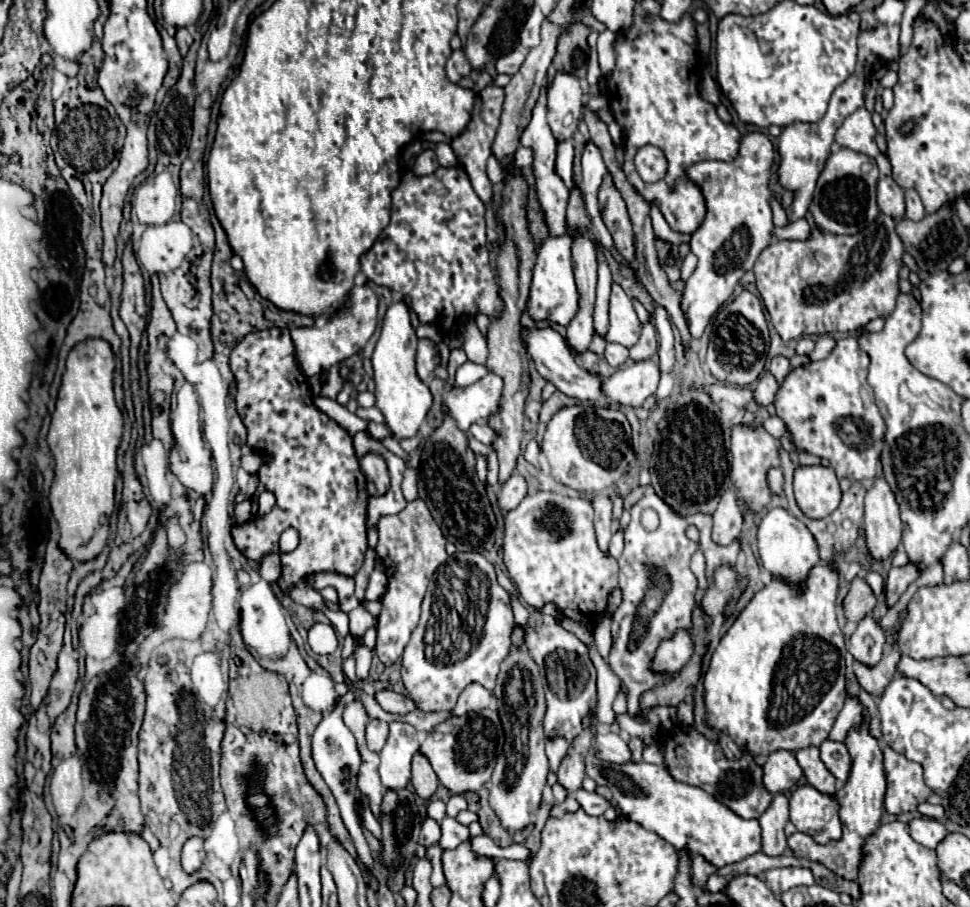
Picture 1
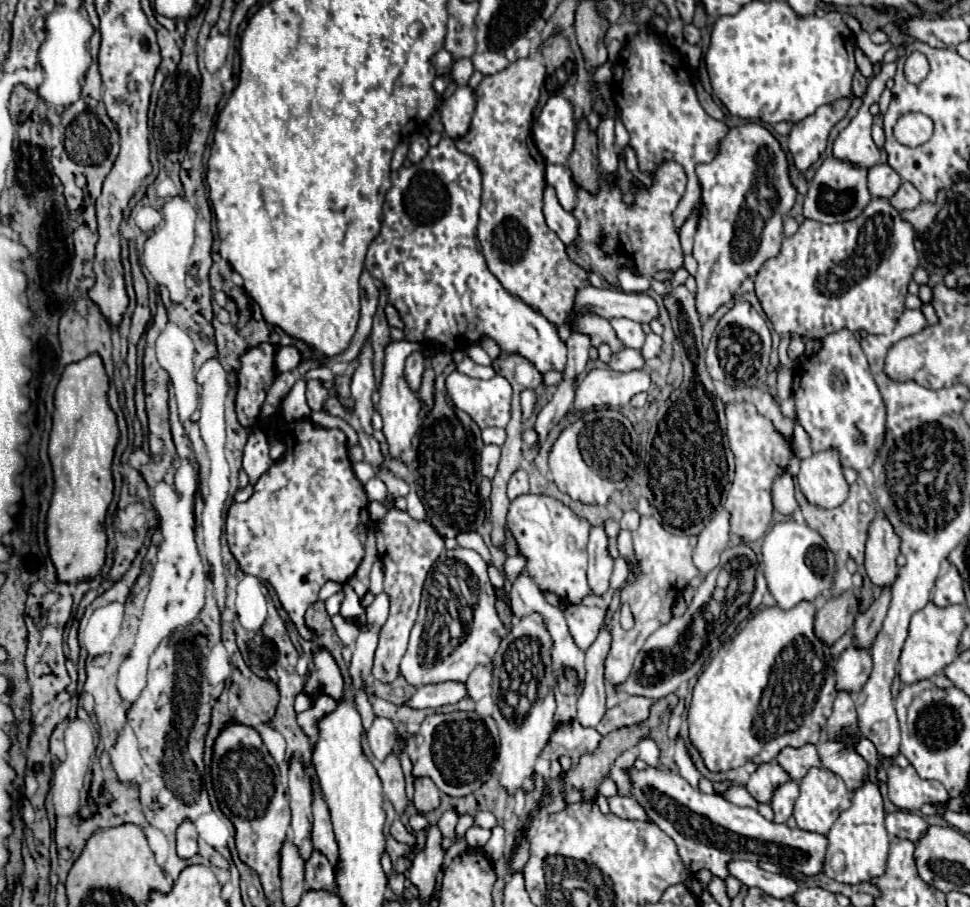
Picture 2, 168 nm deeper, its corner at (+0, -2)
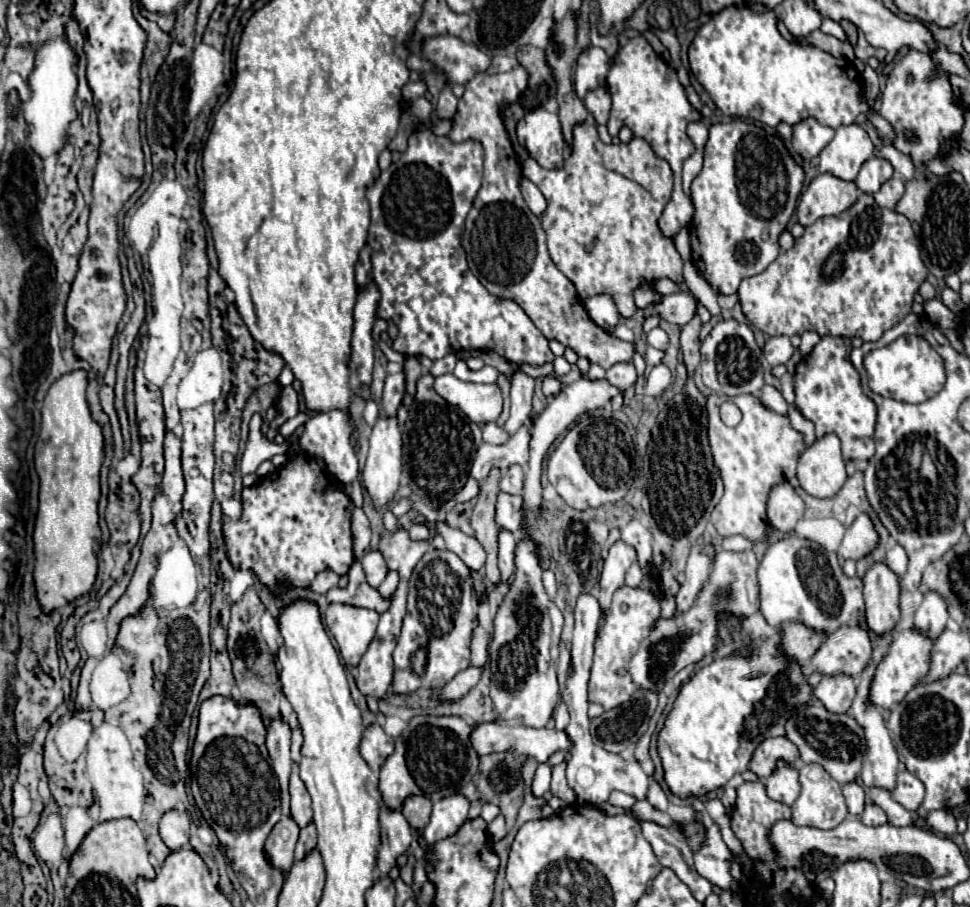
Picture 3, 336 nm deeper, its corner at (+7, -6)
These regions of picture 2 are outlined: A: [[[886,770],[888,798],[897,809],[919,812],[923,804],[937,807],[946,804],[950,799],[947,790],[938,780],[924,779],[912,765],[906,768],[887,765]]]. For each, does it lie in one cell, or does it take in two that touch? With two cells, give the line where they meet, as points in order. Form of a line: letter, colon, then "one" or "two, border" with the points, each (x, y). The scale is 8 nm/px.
A: one

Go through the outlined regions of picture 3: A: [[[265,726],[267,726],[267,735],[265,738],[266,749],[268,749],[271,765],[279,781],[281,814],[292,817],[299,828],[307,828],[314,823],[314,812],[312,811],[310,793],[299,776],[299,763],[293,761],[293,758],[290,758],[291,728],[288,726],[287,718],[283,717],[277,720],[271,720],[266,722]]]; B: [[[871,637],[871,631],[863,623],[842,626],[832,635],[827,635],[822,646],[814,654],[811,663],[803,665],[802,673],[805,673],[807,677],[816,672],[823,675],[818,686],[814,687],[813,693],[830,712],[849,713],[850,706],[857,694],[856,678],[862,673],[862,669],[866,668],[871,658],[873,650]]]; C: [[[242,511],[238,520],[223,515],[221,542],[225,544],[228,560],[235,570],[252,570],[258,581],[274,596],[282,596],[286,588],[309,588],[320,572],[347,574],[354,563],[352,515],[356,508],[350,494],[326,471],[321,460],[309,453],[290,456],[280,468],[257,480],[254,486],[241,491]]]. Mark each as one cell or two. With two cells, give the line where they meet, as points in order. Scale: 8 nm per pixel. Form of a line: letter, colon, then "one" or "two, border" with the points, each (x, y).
A: two, border (293, 761), (288, 779), (291, 816)
B: two, border (823, 675), (836, 671), (846, 671), (855, 678)
C: one

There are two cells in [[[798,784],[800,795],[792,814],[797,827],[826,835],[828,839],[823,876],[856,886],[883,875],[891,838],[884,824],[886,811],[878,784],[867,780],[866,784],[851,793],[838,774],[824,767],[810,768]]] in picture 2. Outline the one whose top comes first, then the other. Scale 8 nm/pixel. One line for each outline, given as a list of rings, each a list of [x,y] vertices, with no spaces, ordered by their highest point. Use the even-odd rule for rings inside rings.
[[[814,767],[807,771],[807,775],[799,781],[800,795],[794,804],[793,816],[796,825],[808,832],[817,832],[826,835],[835,821],[851,805],[853,793],[845,787],[843,780],[824,767]]]
[[[870,780],[855,790],[851,805],[841,812],[829,833],[826,833],[828,847],[824,858],[823,876],[849,884],[860,885],[873,881],[883,875],[886,870],[890,837],[886,832],[884,817],[884,801],[878,784]]]

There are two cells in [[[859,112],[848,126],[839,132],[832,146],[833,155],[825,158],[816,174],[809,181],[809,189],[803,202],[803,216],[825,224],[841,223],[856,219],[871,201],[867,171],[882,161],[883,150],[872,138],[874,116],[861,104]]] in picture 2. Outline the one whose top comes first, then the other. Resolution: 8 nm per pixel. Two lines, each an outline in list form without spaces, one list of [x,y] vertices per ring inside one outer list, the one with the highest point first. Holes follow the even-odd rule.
[[[861,104],[859,112],[848,126],[839,132],[832,146],[834,158],[856,168],[871,168],[882,161],[883,150],[872,138],[874,116]]]
[[[833,155],[825,158],[818,168],[809,181],[809,189],[803,202],[803,216],[825,224],[846,222],[860,216],[871,201],[868,190],[868,169],[856,168],[847,162],[837,160]]]

